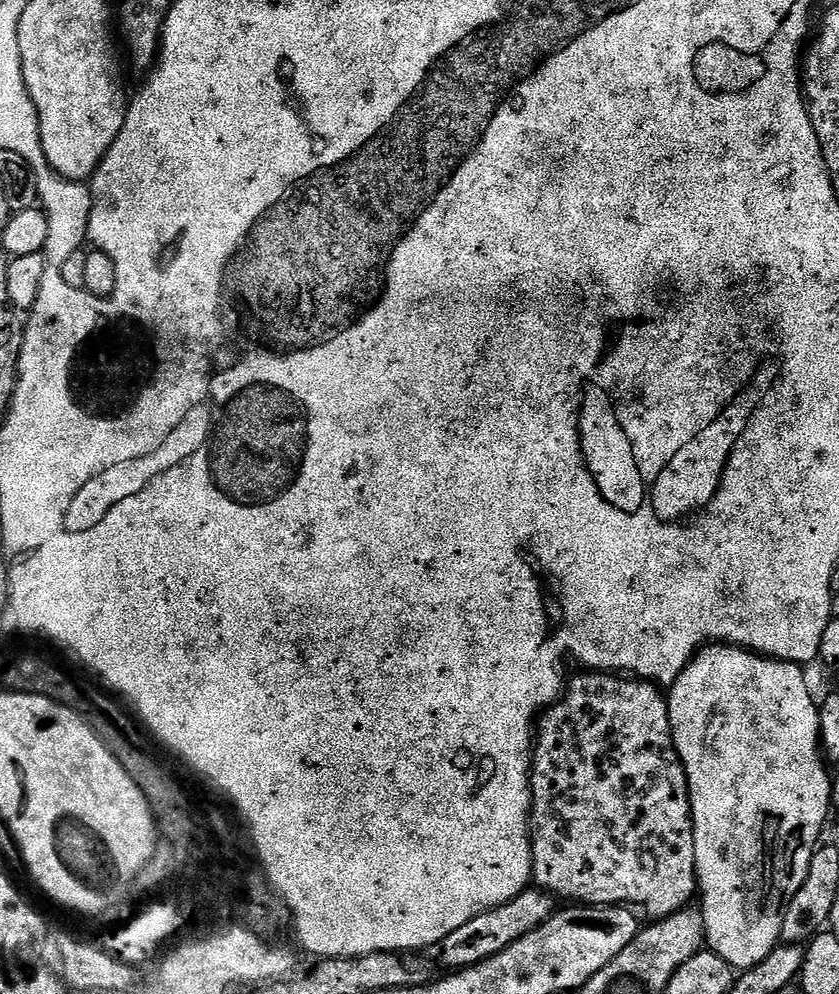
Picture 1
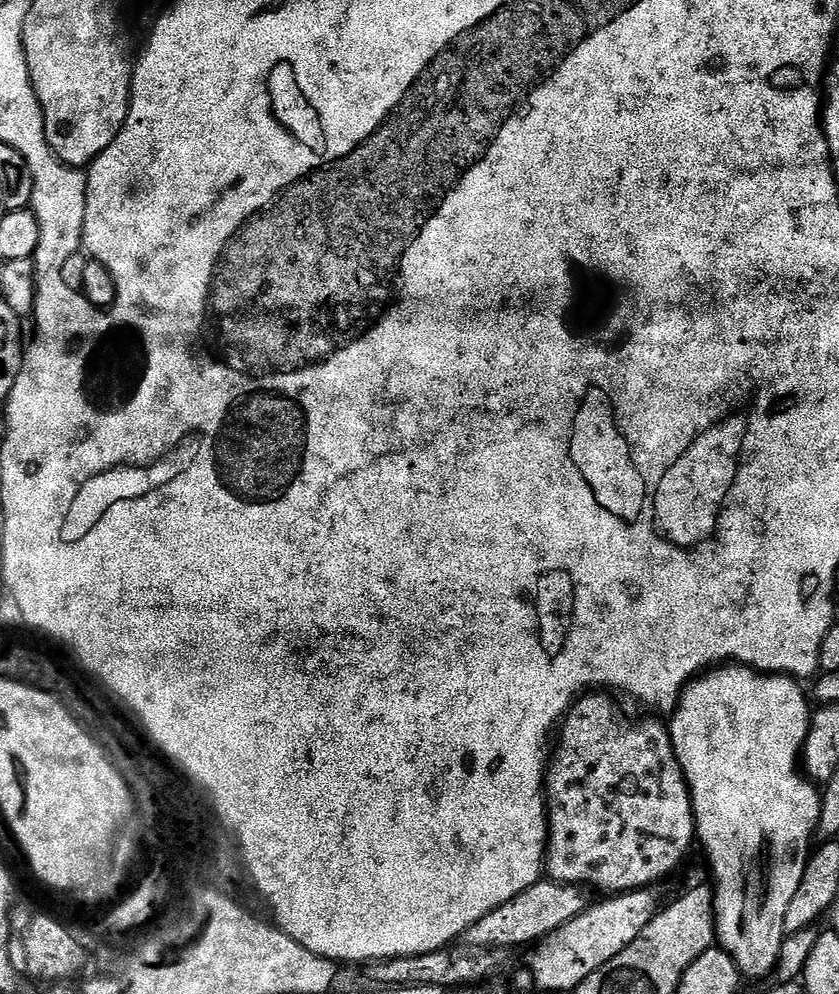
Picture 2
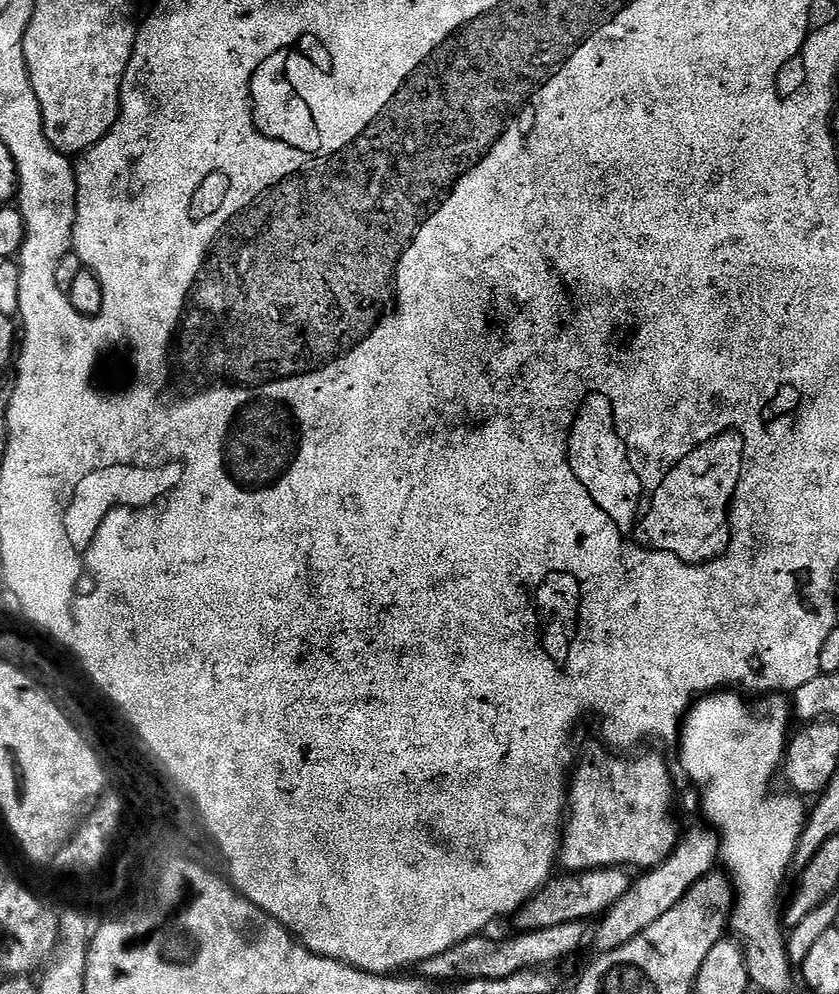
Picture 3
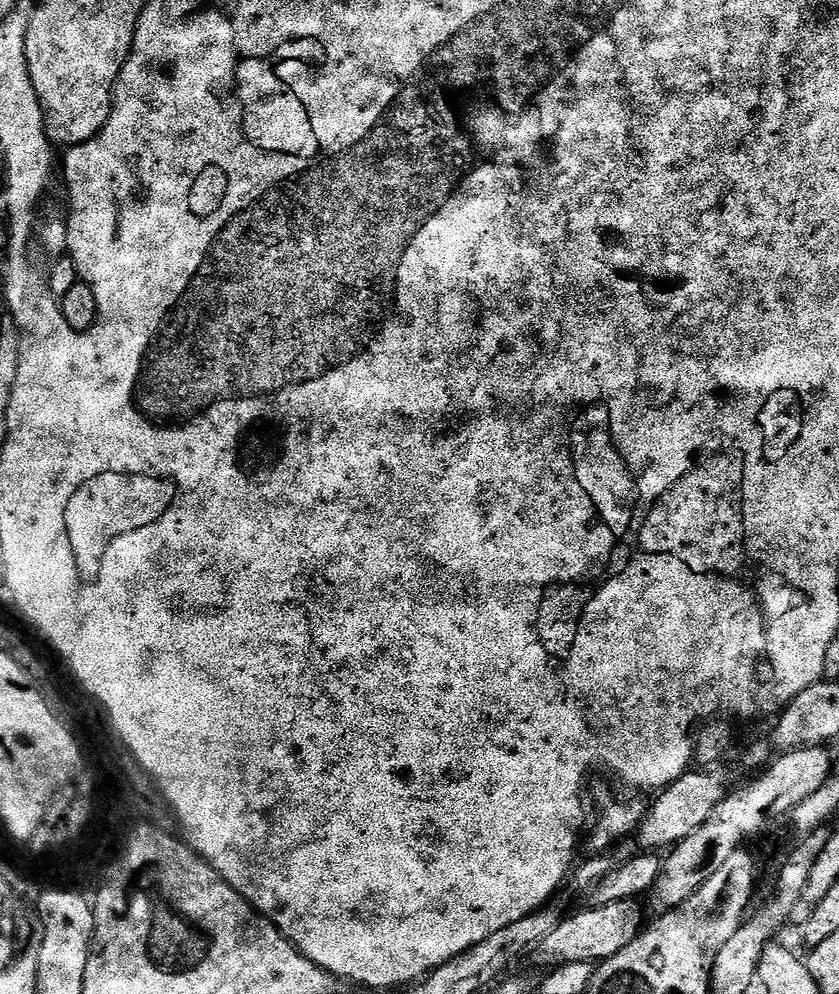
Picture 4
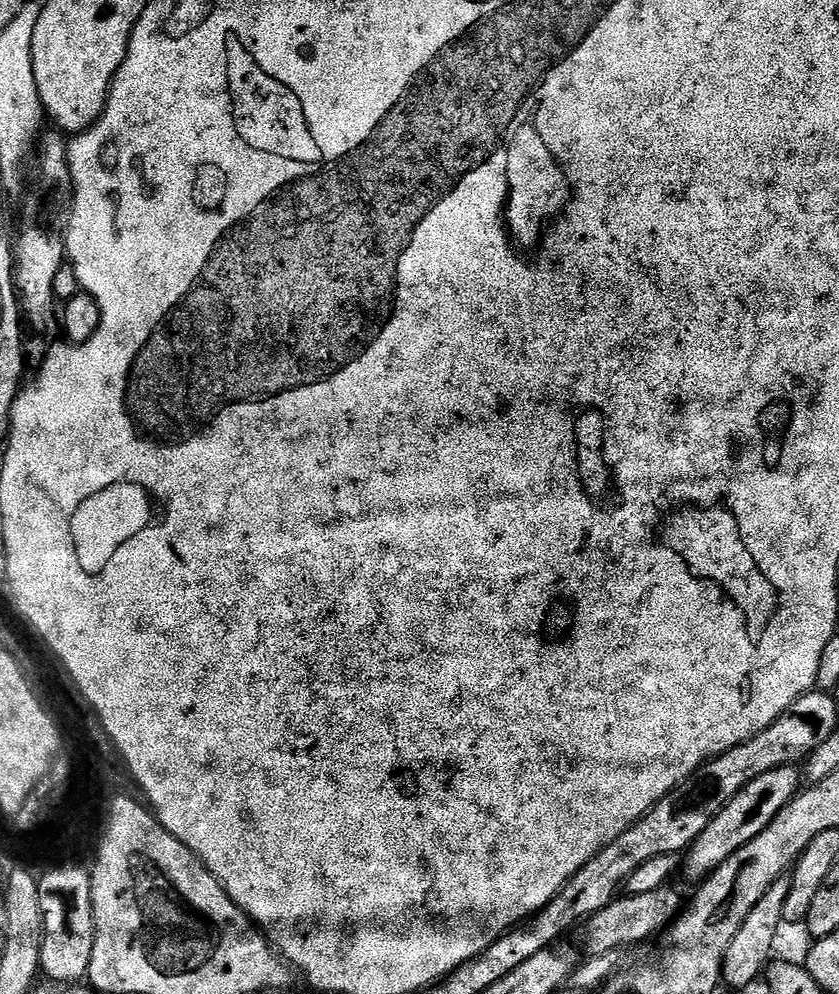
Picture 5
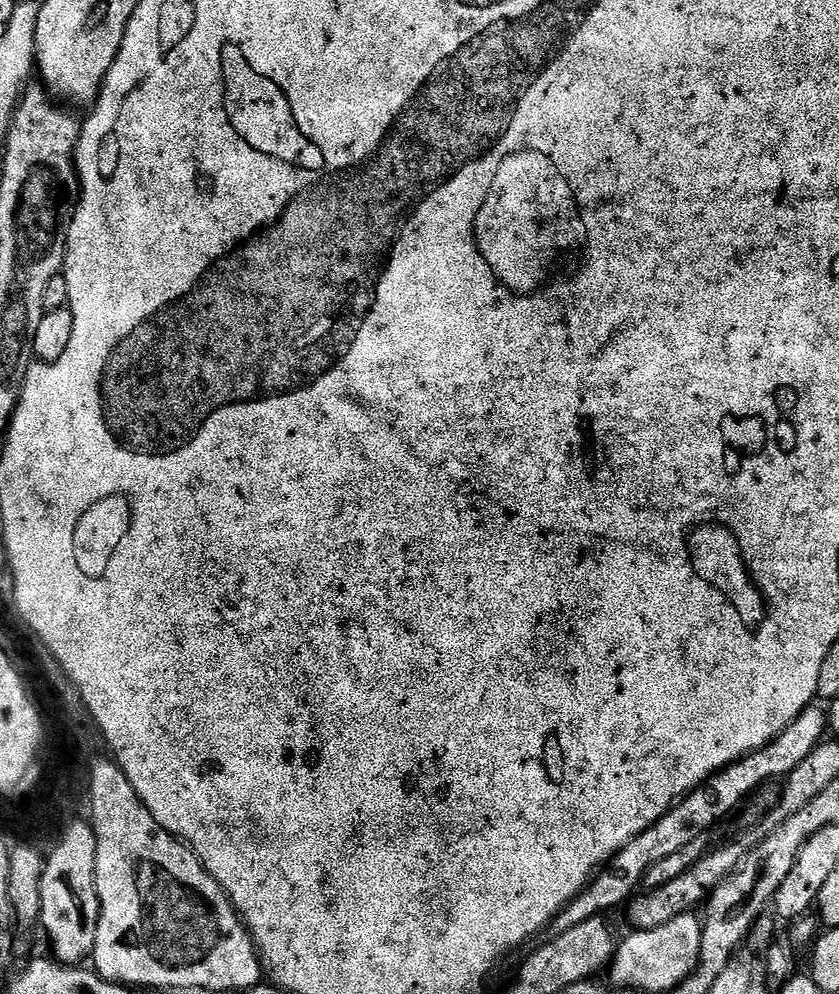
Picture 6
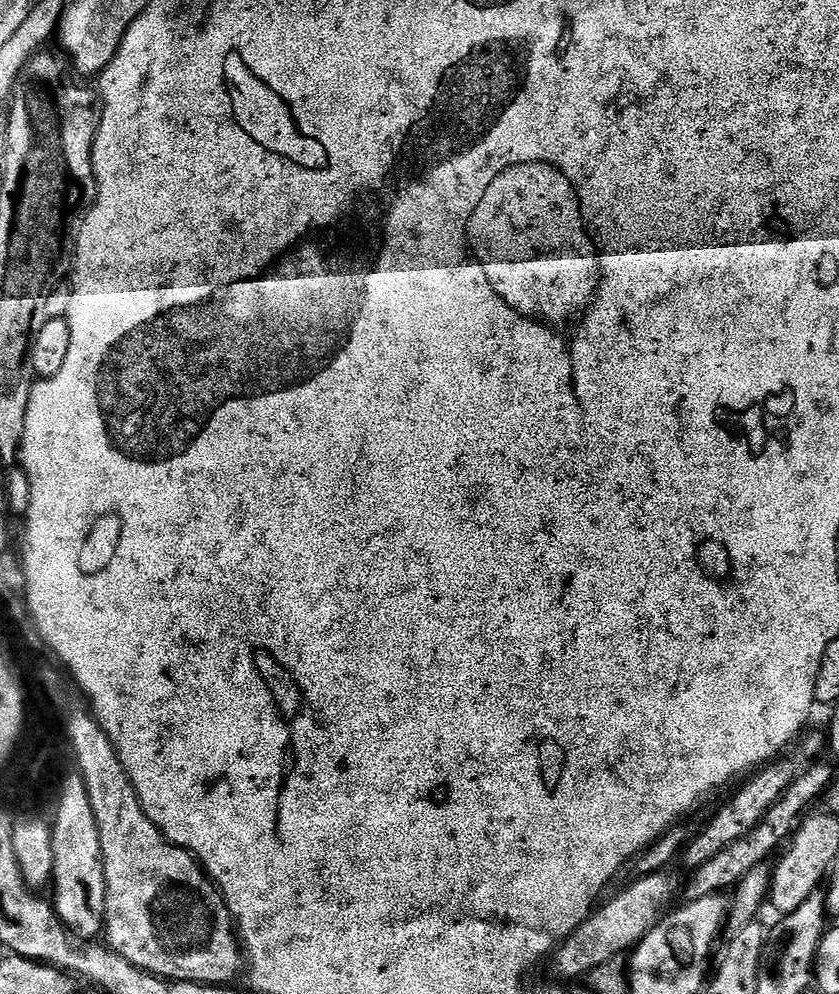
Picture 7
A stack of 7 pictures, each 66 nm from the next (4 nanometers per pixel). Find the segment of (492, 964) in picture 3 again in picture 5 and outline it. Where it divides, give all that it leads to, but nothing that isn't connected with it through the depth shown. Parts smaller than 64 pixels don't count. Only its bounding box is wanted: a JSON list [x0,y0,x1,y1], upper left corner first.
[582,886,686,956]

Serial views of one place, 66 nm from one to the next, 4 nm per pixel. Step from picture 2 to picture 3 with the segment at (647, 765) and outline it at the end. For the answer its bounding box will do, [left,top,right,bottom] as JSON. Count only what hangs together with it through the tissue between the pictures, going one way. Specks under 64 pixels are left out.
[558,748,682,873]

